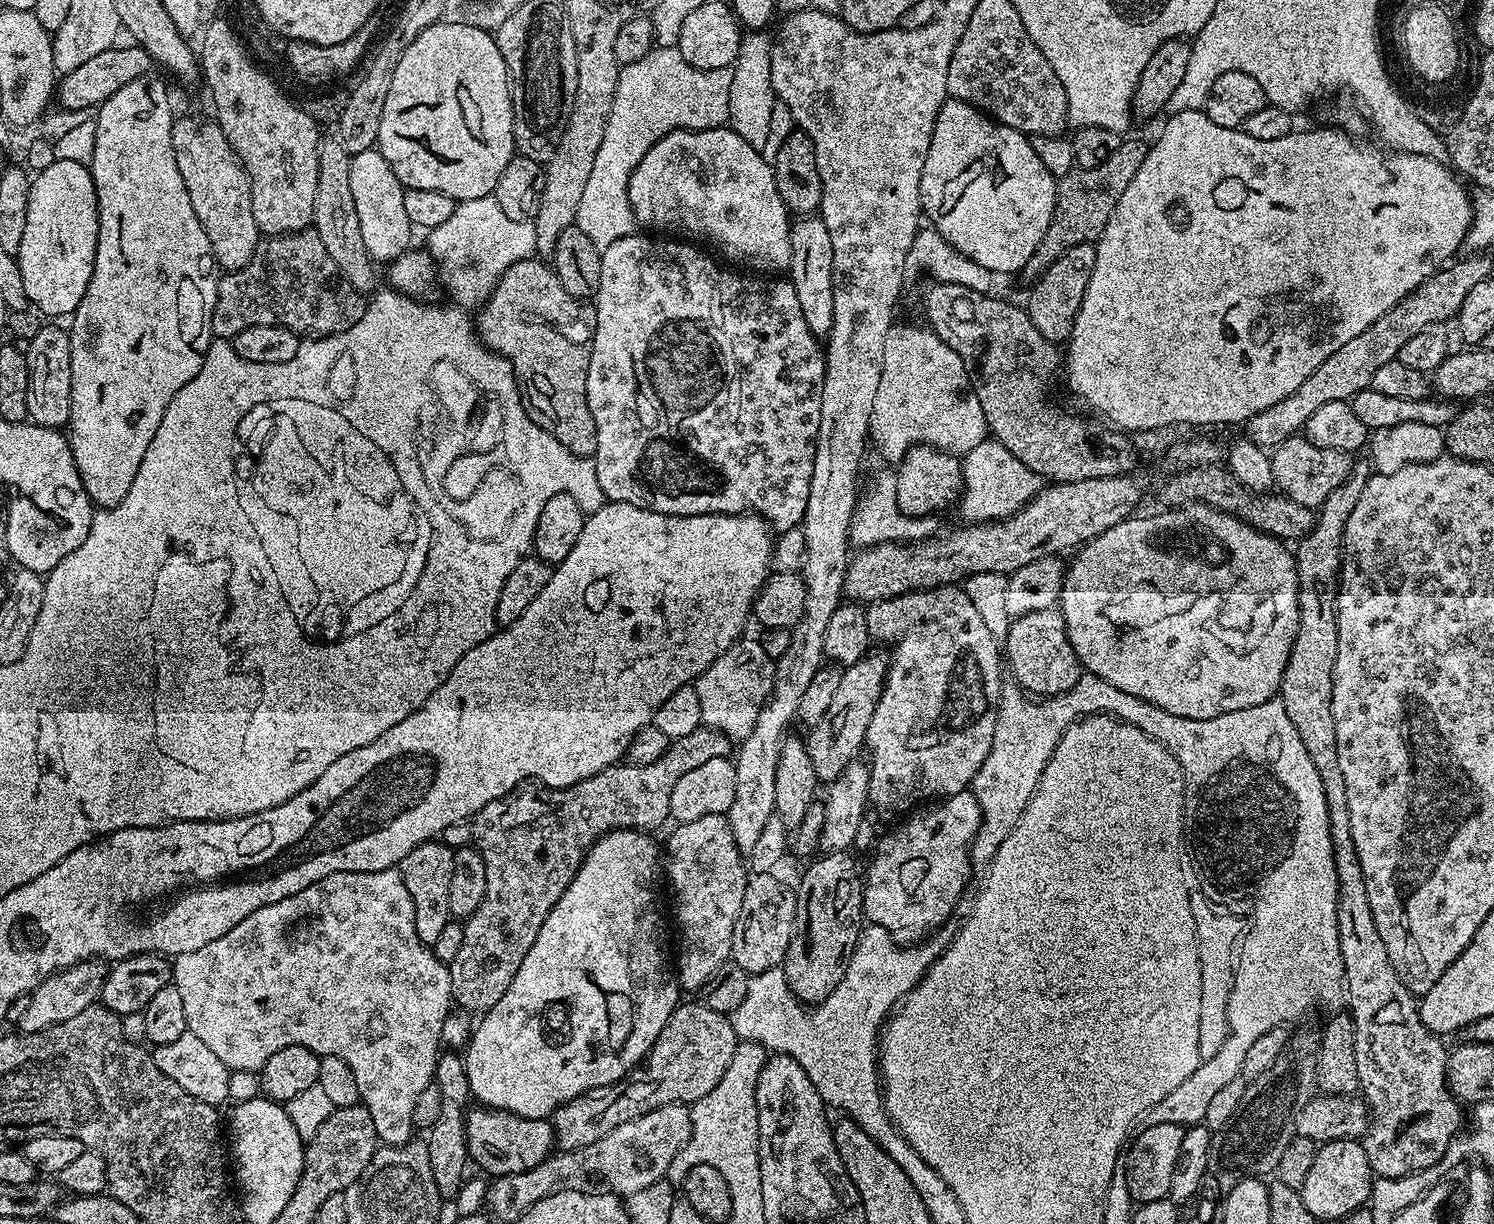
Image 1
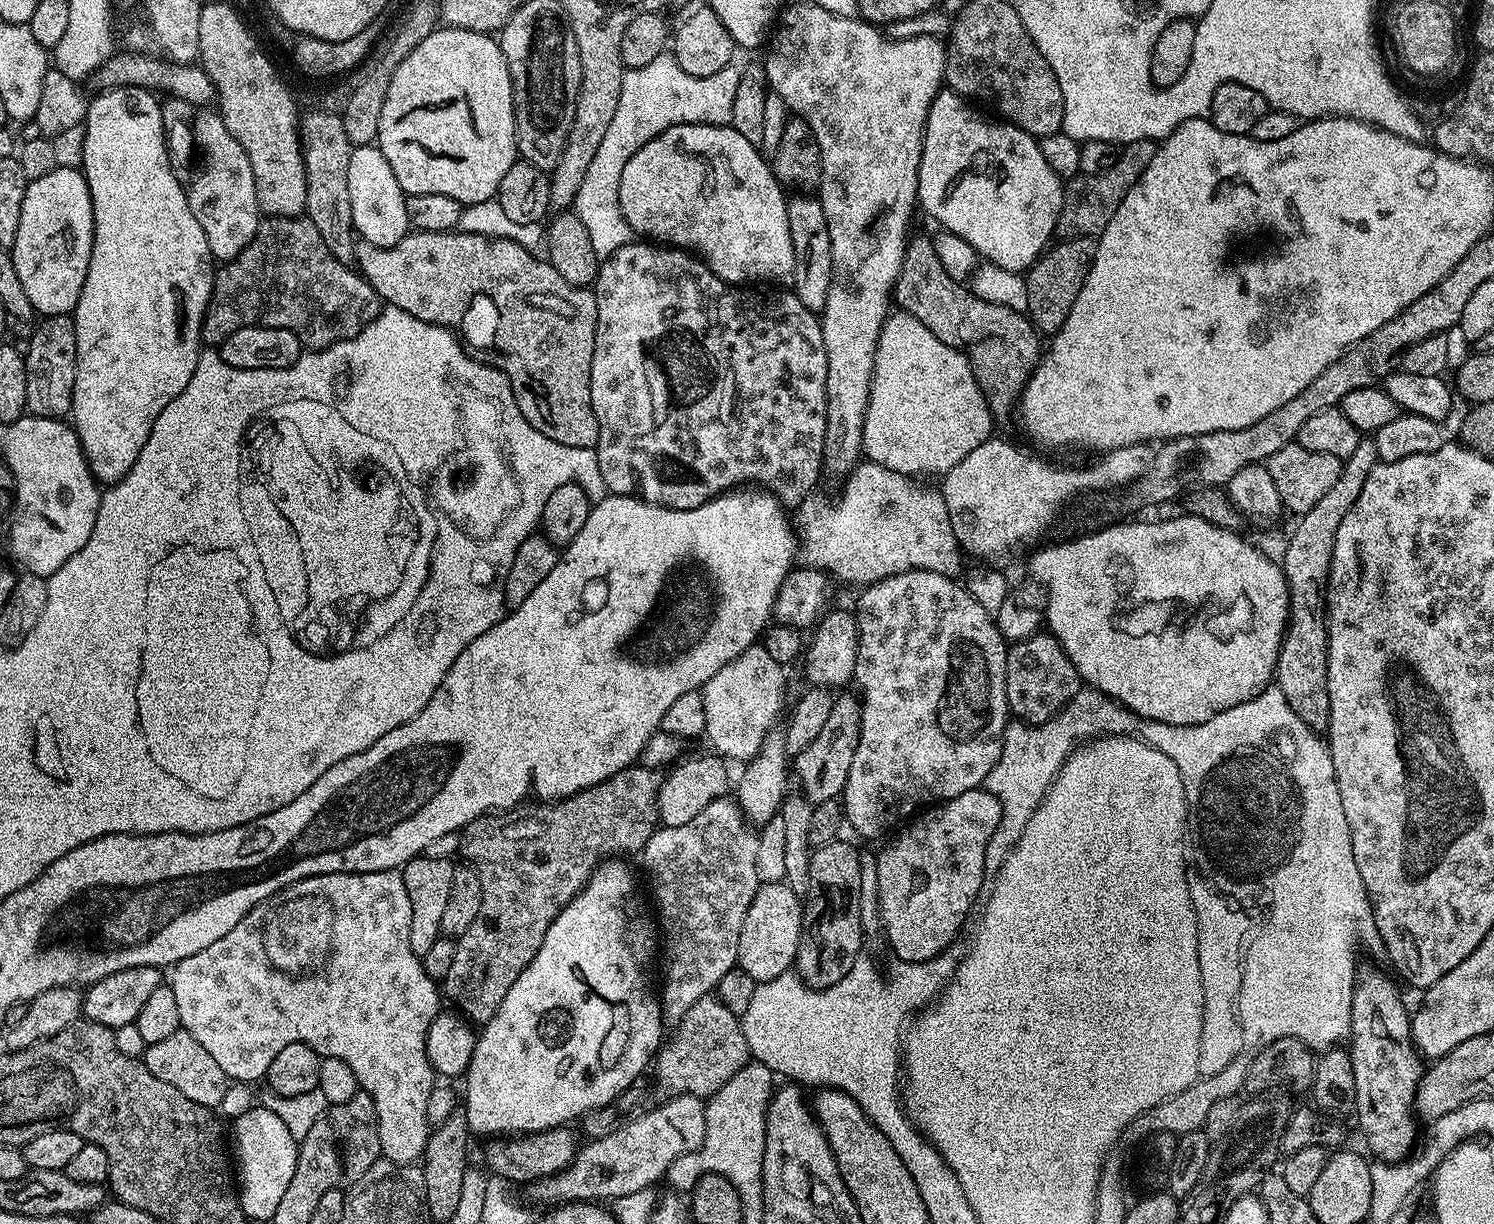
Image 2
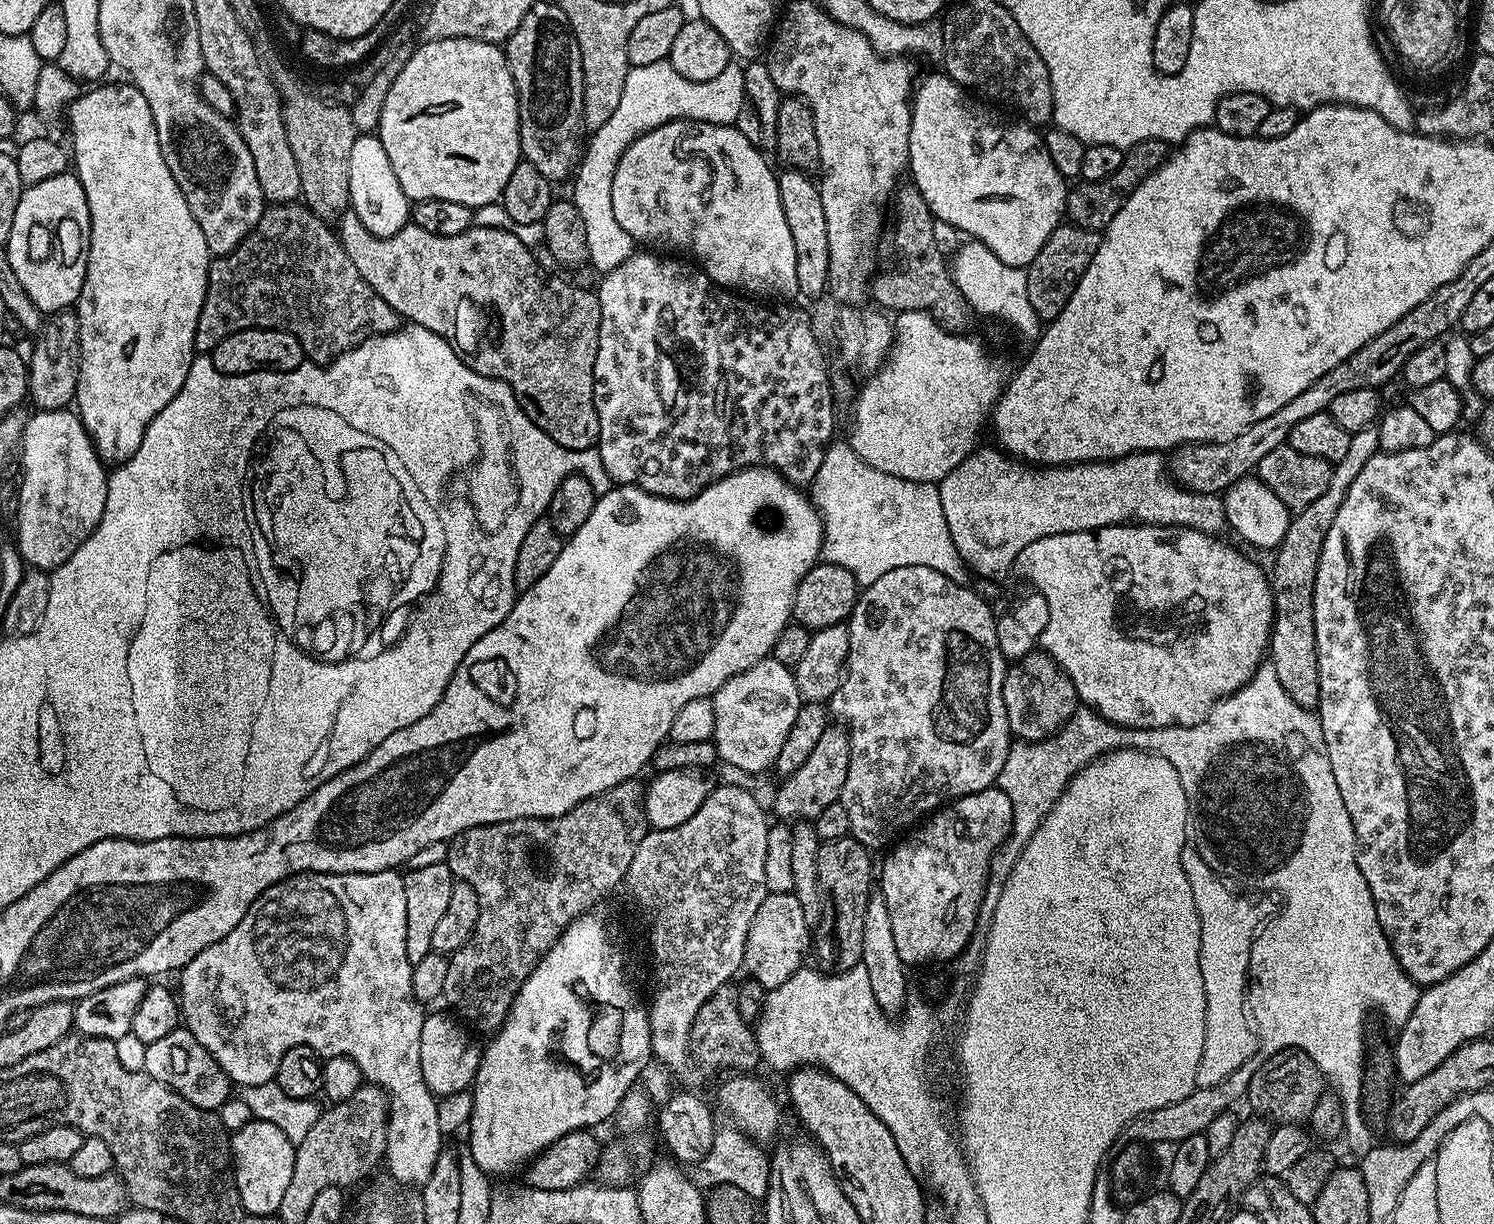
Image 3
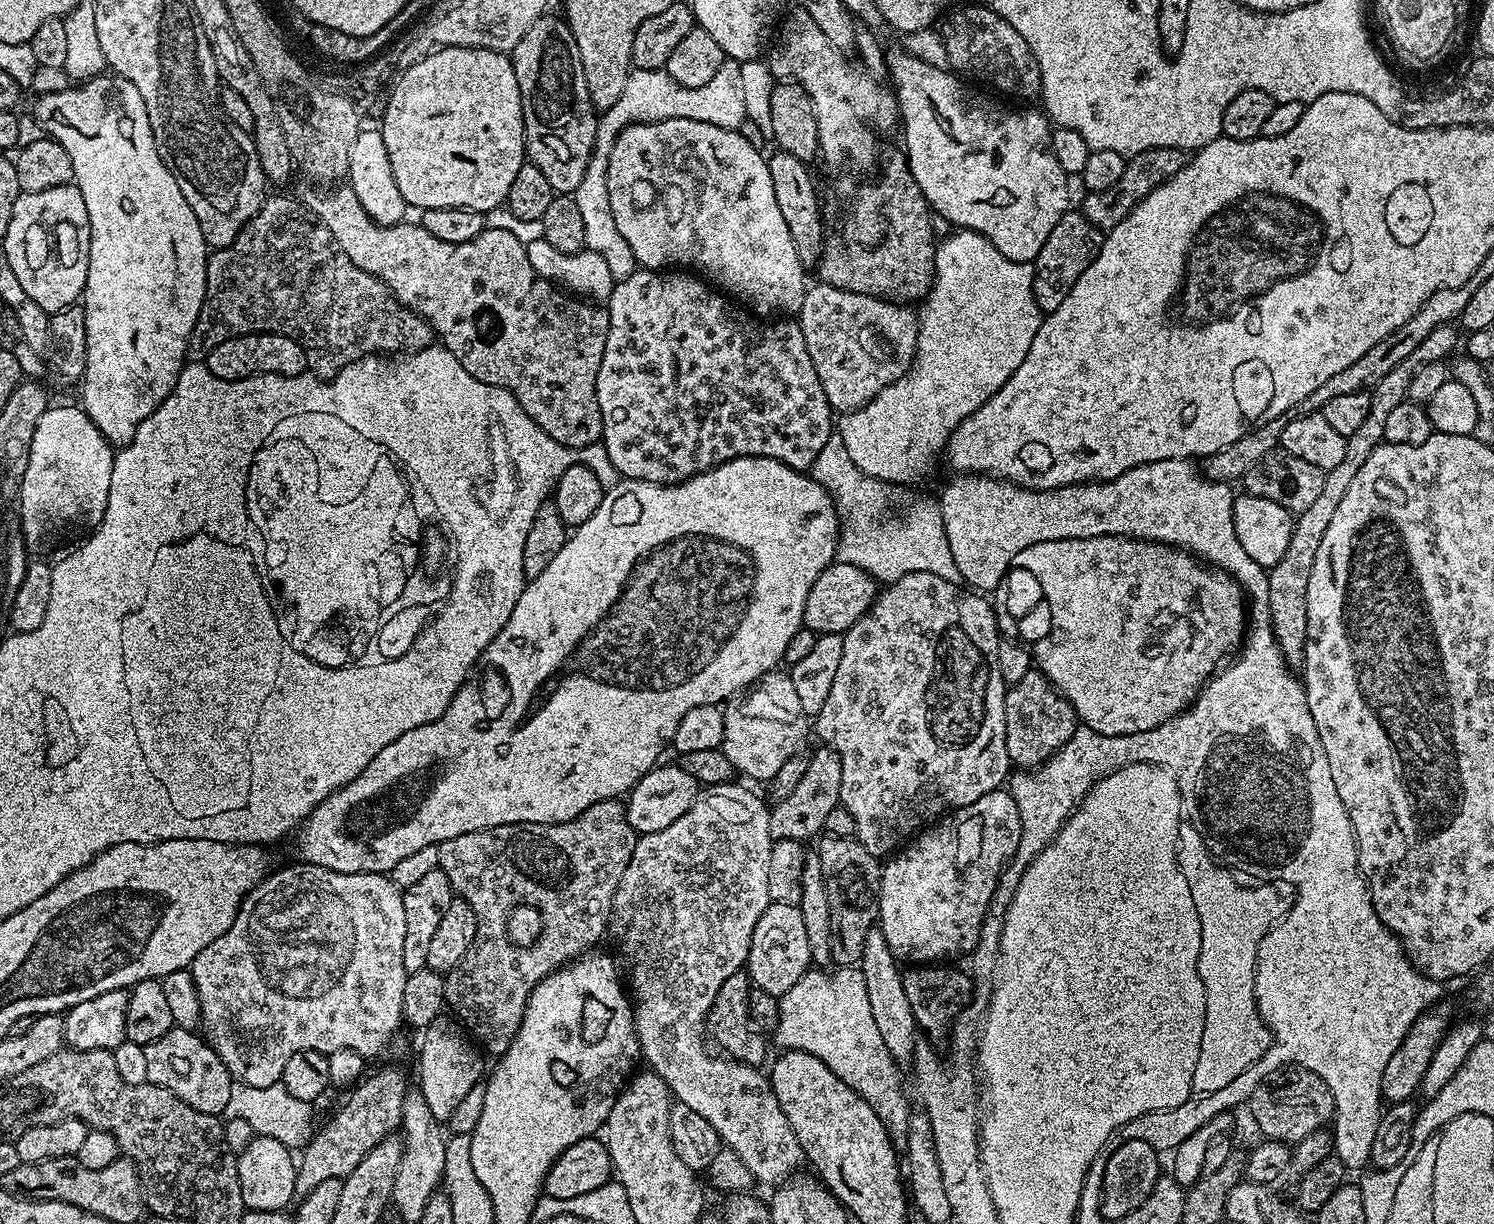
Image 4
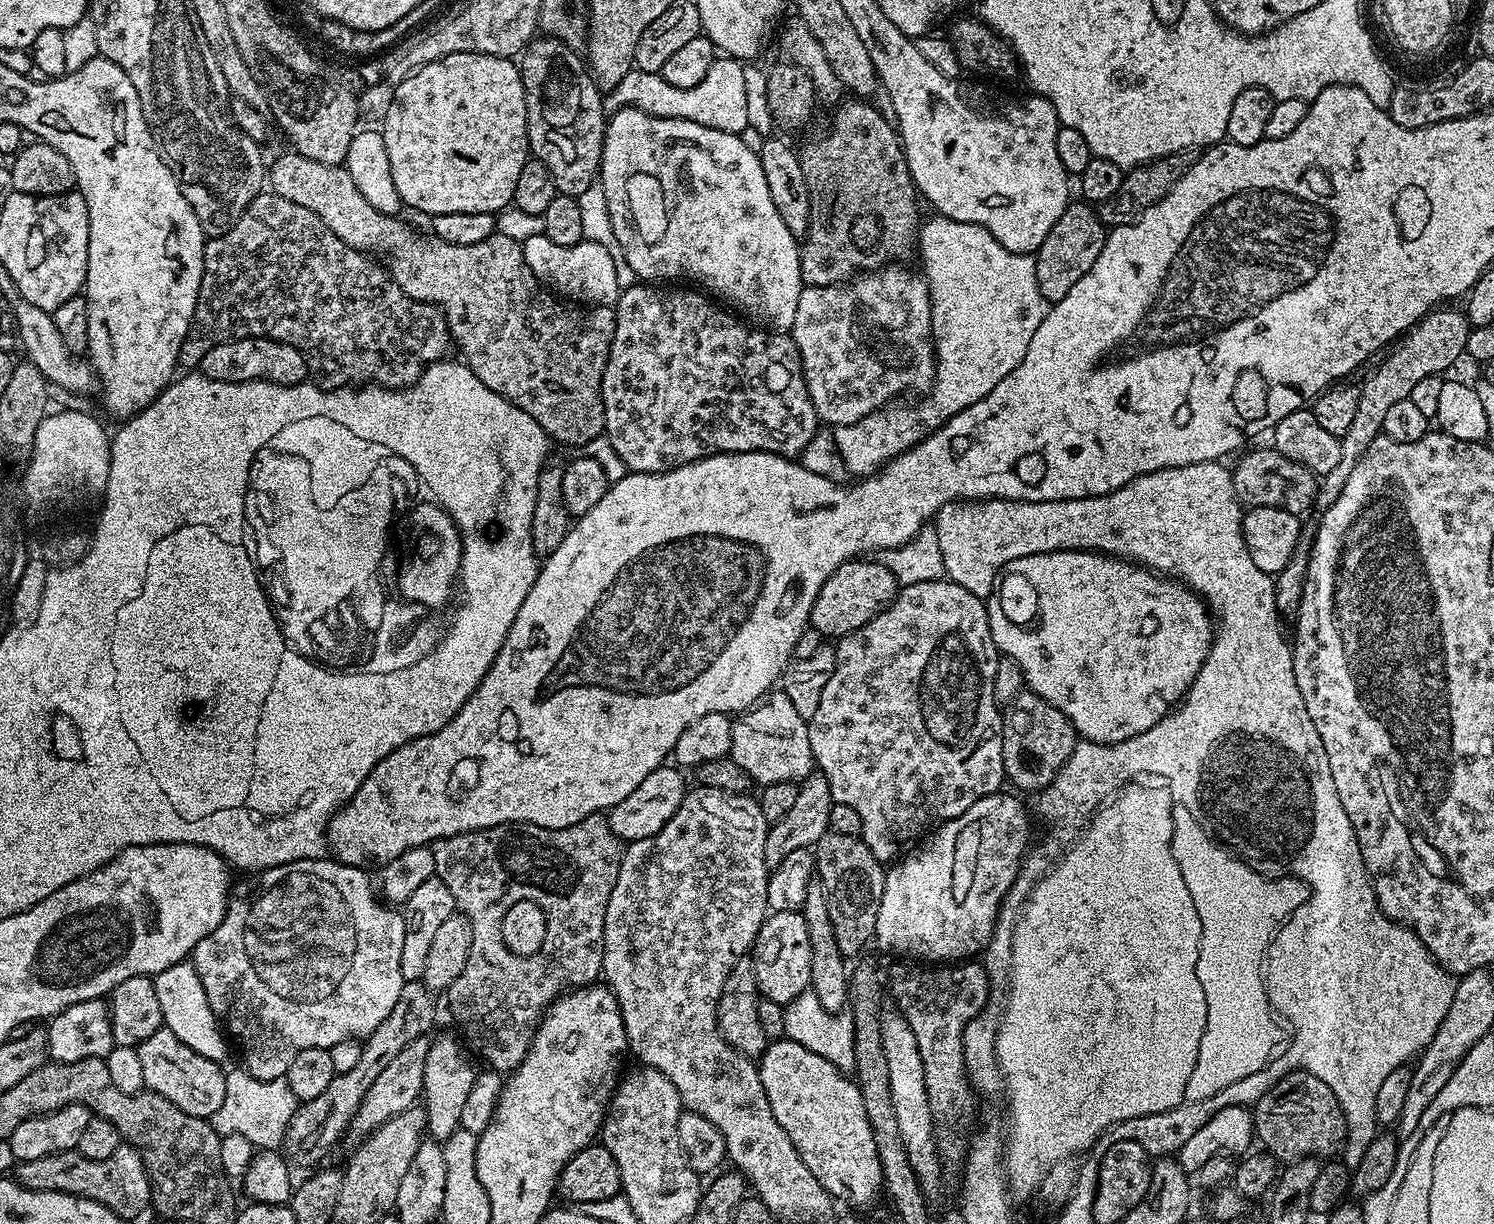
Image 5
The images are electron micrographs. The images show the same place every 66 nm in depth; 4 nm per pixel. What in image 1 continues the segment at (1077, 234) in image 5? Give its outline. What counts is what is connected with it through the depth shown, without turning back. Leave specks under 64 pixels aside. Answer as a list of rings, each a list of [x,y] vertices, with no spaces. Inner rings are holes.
[[[1095,244],[1070,246],[1070,250],[1062,254],[1062,258],[1058,258],[1041,271],[1044,273],[1037,278],[1036,285],[1028,292],[1026,307],[1028,317],[1034,322],[1034,326],[1038,326],[1038,334],[1042,334],[1042,338],[1053,342],[1067,341],[1074,326],[1074,318],[1078,314],[1080,300],[1084,297],[1084,291],[1090,282],[1095,257]]]

